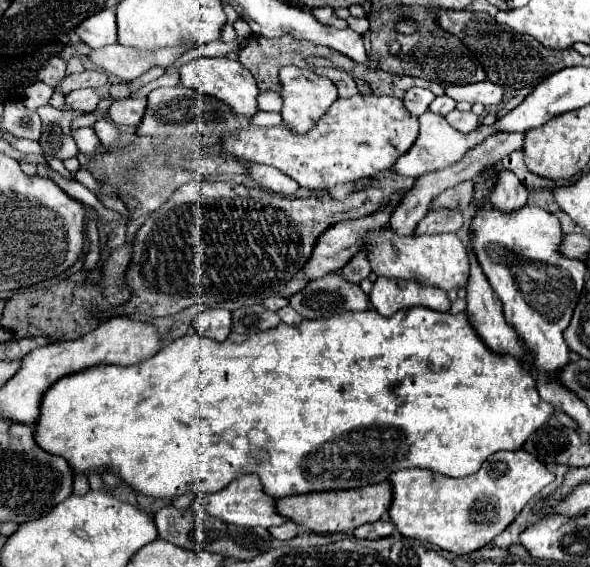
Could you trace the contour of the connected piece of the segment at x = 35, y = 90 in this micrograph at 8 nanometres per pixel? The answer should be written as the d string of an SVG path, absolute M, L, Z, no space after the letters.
M34 83L34 85L30 85L30 87L26 89L26 99L24 99L26 109L38 111L40 105L48 105L52 93L54 93L54 89L48 87L46 83Z

